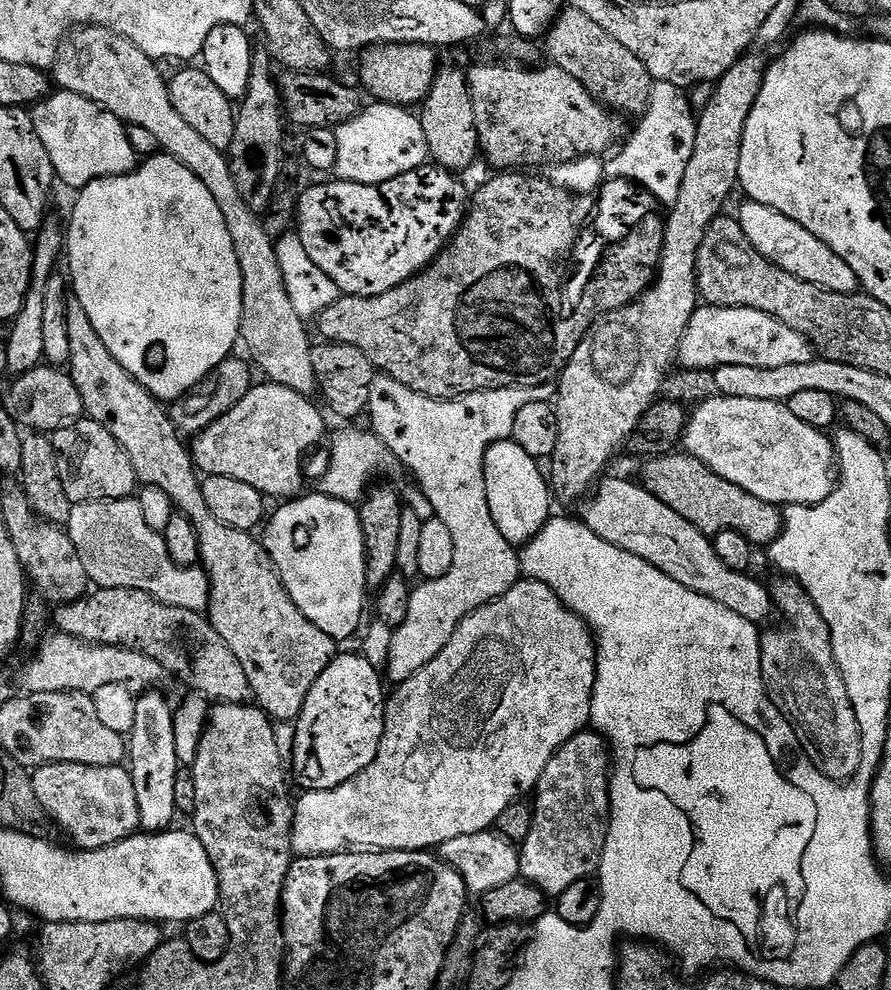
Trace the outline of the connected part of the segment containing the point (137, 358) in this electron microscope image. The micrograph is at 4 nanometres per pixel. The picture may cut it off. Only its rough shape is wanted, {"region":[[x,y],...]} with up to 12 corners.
{"region":[[173,156],[79,189],[74,299],[175,402],[241,339],[226,218]]}

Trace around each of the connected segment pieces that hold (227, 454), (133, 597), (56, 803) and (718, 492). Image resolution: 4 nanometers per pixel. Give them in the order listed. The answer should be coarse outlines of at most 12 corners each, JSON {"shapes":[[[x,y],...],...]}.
{"shapes":[[[271,382],[194,436],[204,476],[305,491],[325,413]],[[97,587],[55,627],[146,654],[209,702],[253,699],[207,615]],[[43,764],[45,817],[77,849],[137,835],[127,767]],[[687,454],[647,461],[642,483],[709,538],[771,546],[781,509]]]}

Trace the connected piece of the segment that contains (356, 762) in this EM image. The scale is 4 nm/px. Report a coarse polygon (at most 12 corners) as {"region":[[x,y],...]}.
{"region":[[341,651],[294,721],[290,772],[334,790],[378,754],[385,681]]}

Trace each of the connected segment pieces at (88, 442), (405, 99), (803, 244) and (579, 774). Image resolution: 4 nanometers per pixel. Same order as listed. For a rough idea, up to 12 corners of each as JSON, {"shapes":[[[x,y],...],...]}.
{"shapes":[[[81,418],[51,433],[66,498],[127,500],[134,466]],[[377,44],[359,57],[376,102],[427,100],[437,49]],[[748,200],[738,219],[754,250],[831,292],[857,291],[830,246]],[[574,734],[534,789],[520,876],[555,898],[599,869],[610,749]]]}

